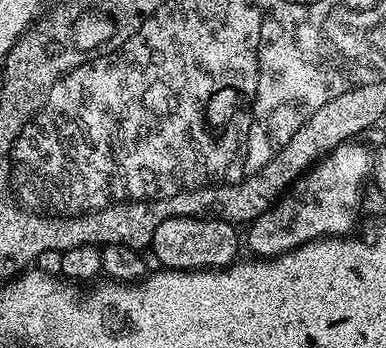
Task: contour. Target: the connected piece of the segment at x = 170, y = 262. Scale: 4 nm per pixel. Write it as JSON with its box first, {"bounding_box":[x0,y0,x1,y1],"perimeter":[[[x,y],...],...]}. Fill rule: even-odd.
{"bounding_box":[150,217,242,271],"perimeter":[[[170,217],[154,229],[150,251],[156,254],[161,268],[169,271],[219,271],[237,262],[236,255],[242,251],[242,235],[227,219],[215,217]]]}

